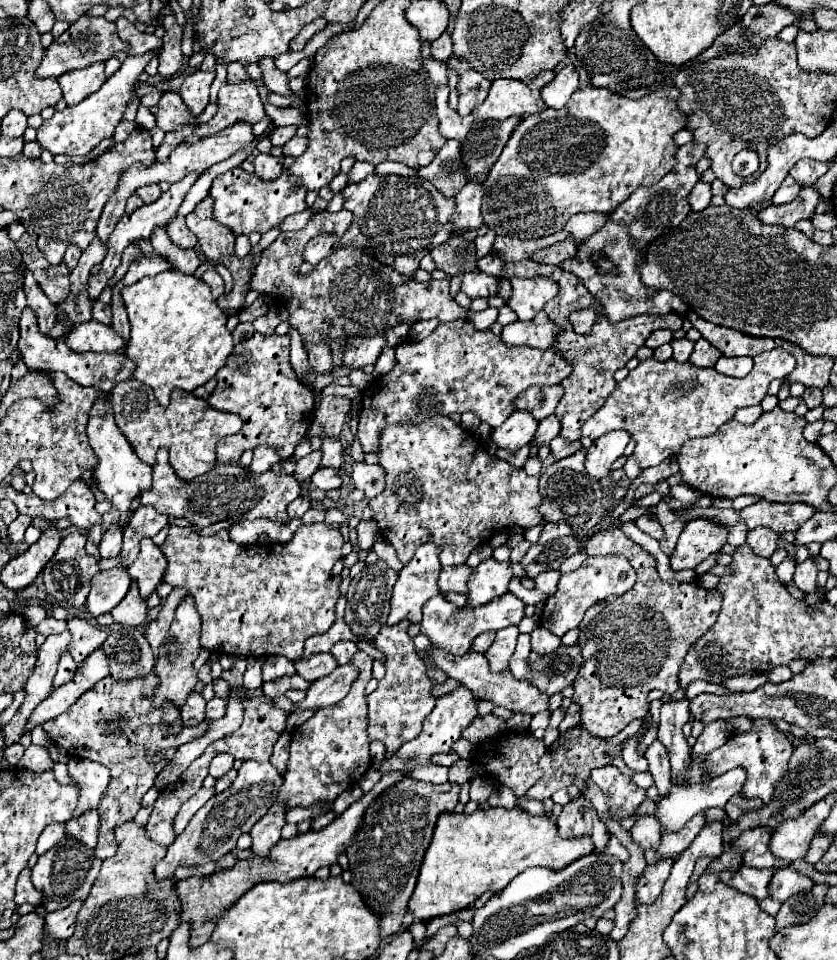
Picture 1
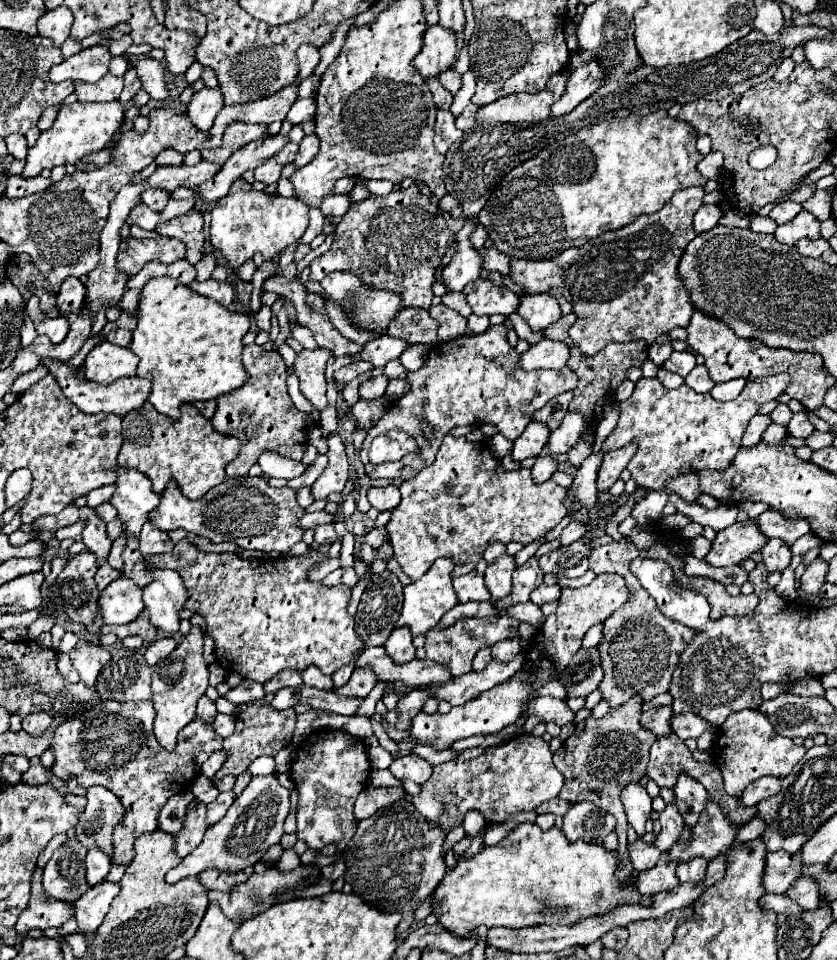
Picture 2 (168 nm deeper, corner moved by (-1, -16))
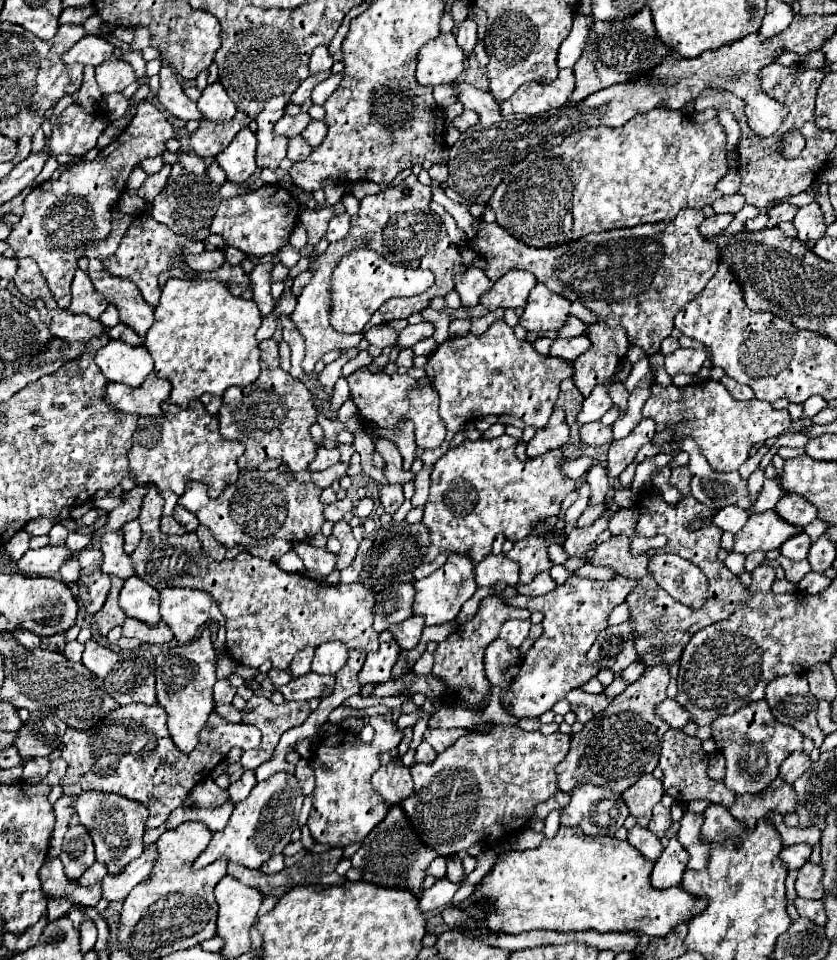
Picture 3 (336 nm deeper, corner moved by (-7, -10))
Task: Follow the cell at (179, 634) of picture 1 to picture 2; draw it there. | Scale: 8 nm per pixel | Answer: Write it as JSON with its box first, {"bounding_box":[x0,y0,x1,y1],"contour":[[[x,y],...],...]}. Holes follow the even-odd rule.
{"bounding_box":[152,626,208,750],"contour":[[[192,626],[190,634],[176,646],[176,650],[162,662],[158,662],[152,670],[152,702],[156,708],[154,734],[162,748],[174,750],[176,736],[180,730],[196,718],[196,704],[200,696],[204,696],[208,688],[208,664],[202,656],[204,650],[204,634],[200,626]]]}

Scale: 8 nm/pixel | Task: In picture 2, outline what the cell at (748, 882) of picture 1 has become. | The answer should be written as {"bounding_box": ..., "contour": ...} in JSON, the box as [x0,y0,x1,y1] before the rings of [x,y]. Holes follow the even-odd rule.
{"bounding_box":[760,894,802,916],"contour":[[[766,894],[760,898],[760,906],[764,910],[772,910],[776,914],[786,914],[786,916],[794,916],[794,914],[800,914],[802,908],[790,900],[788,896],[782,896],[782,894]]]}

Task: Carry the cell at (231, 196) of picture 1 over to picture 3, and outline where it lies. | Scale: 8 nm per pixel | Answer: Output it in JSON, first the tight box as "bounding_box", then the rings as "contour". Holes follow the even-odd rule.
{"bounding_box":[210,184,300,254],"contour":[[[266,184],[258,190],[250,190],[236,198],[222,200],[210,224],[210,232],[220,234],[230,246],[236,246],[244,254],[276,254],[282,246],[286,246],[298,224],[298,210],[300,204],[288,190],[284,190],[282,186]]]}

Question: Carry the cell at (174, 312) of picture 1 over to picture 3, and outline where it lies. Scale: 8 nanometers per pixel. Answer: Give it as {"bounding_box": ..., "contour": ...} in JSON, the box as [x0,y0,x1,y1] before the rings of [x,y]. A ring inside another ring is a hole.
{"bounding_box":[144,278,260,408],"contour":[[[168,278],[160,302],[154,310],[154,324],[144,336],[144,346],[154,360],[154,374],[172,384],[170,402],[186,408],[190,400],[200,398],[204,392],[222,396],[230,386],[248,386],[260,374],[260,350],[256,330],[260,326],[260,312],[254,300],[242,300],[226,290],[218,280],[180,280]]]}

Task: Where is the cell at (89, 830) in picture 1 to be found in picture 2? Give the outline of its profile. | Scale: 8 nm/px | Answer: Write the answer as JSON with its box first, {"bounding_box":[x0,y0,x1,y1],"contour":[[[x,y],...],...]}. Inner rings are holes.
{"bounding_box":[86,848,112,886],"contour":[[[98,848],[88,850],[88,856],[86,856],[86,884],[88,886],[100,884],[108,876],[110,866],[112,866],[112,862]]]}

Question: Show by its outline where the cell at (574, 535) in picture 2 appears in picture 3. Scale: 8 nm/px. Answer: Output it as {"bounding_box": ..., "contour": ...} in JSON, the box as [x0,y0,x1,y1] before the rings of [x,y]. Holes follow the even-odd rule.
{"bounding_box":[576,504,604,528],"contour":[[[598,504],[598,506],[588,506],[588,508],[582,512],[582,516],[578,518],[576,526],[578,526],[578,528],[586,528],[586,526],[594,524],[594,522],[602,516],[602,510],[604,510],[604,504]]]}

